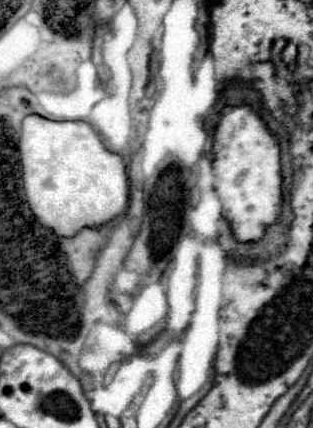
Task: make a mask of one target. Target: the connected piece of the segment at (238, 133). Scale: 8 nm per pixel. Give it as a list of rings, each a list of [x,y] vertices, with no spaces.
[[[236,106],[236,108],[224,108],[222,120],[216,126],[214,136],[214,190],[222,200],[224,206],[224,218],[232,224],[234,236],[240,242],[258,240],[264,234],[264,228],[272,222],[276,222],[280,212],[280,200],[282,200],[282,176],[280,176],[280,146],[278,140],[270,134],[270,130],[264,126],[264,122],[254,114],[248,106]]]

